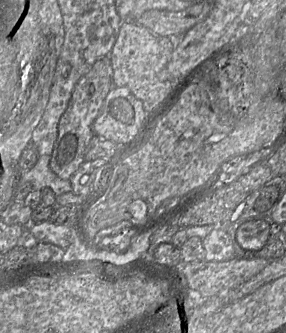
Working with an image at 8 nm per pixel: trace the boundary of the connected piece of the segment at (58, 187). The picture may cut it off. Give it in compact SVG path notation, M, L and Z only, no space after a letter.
M41 155L34 167L24 171L24 183L32 184L33 190L51 188L58 195L73 192L71 180L62 179L53 171L54 157L55 155Z

